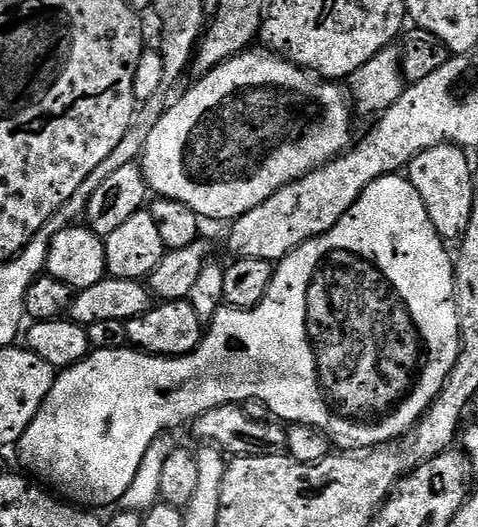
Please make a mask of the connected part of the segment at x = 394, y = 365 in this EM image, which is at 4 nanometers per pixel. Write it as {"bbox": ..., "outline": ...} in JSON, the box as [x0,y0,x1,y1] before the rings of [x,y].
{"bbox":[17,173,459,508],"outline":[[[402,173],[387,174],[384,178],[373,180],[365,192],[351,205],[349,212],[329,232],[311,238],[301,244],[275,266],[275,275],[269,284],[269,292],[251,310],[233,310],[221,308],[211,317],[203,340],[191,354],[182,354],[180,358],[160,358],[158,354],[145,354],[142,350],[92,350],[87,357],[73,364],[68,370],[56,377],[49,396],[41,404],[37,416],[25,428],[17,443],[19,462],[32,479],[38,480],[44,487],[50,488],[60,499],[79,508],[99,508],[122,503],[129,484],[141,468],[149,444],[157,440],[159,434],[174,431],[174,426],[194,423],[205,412],[218,406],[246,404],[250,398],[261,400],[276,419],[287,424],[300,422],[317,428],[331,441],[332,447],[343,452],[362,452],[372,450],[374,446],[385,446],[408,434],[419,419],[433,404],[433,400],[446,384],[449,372],[455,367],[459,355],[459,317],[455,307],[455,264],[453,254],[446,250],[445,239],[433,228],[429,212],[425,212],[425,200],[417,196],[417,188]]]}

